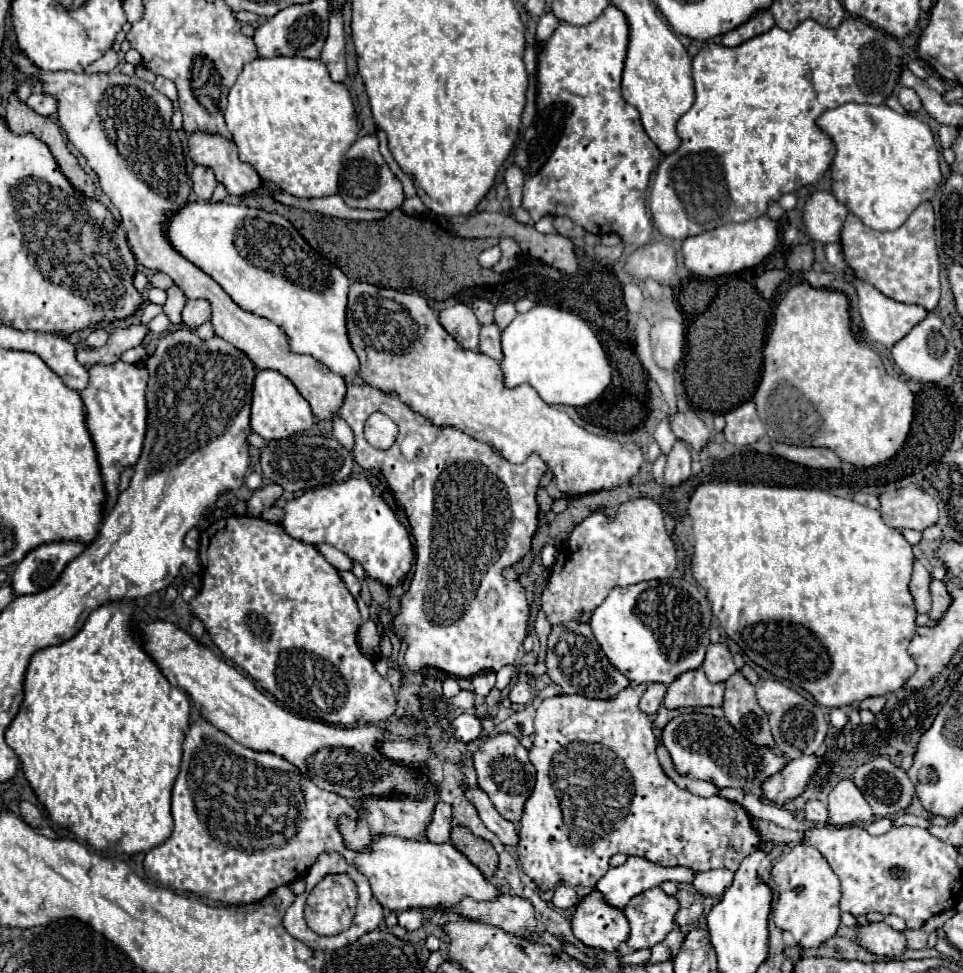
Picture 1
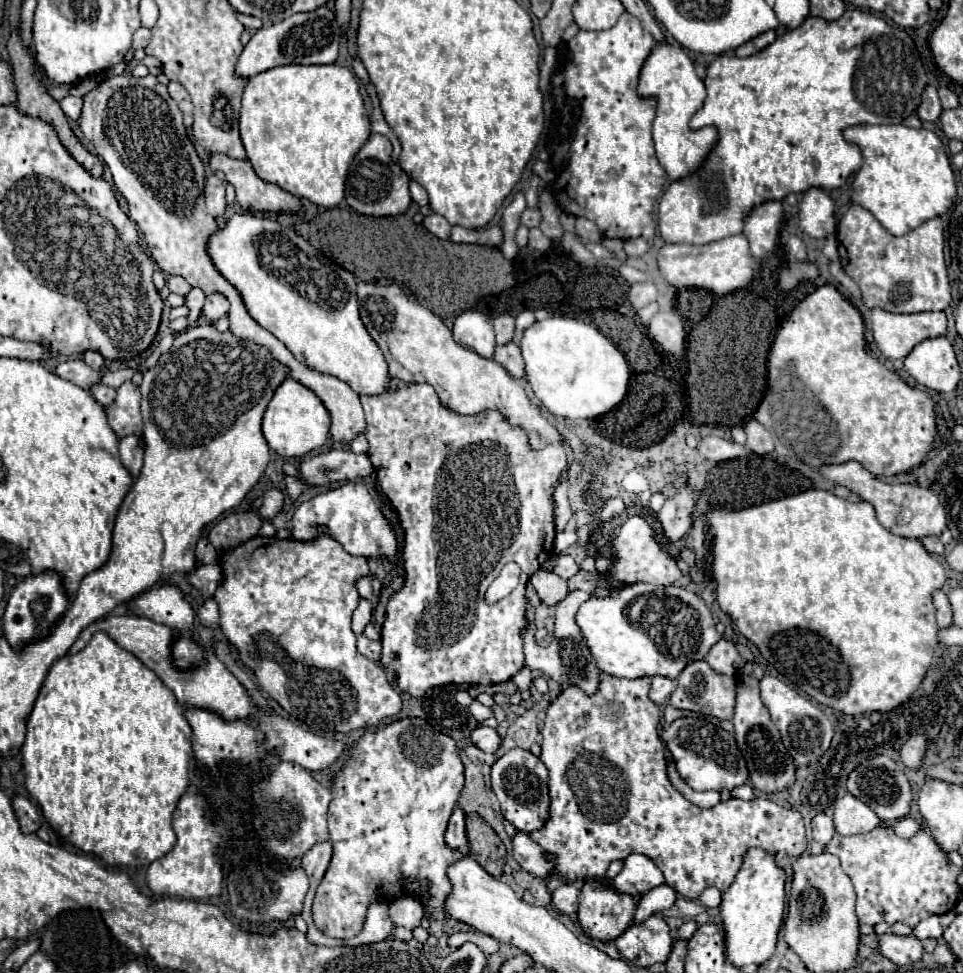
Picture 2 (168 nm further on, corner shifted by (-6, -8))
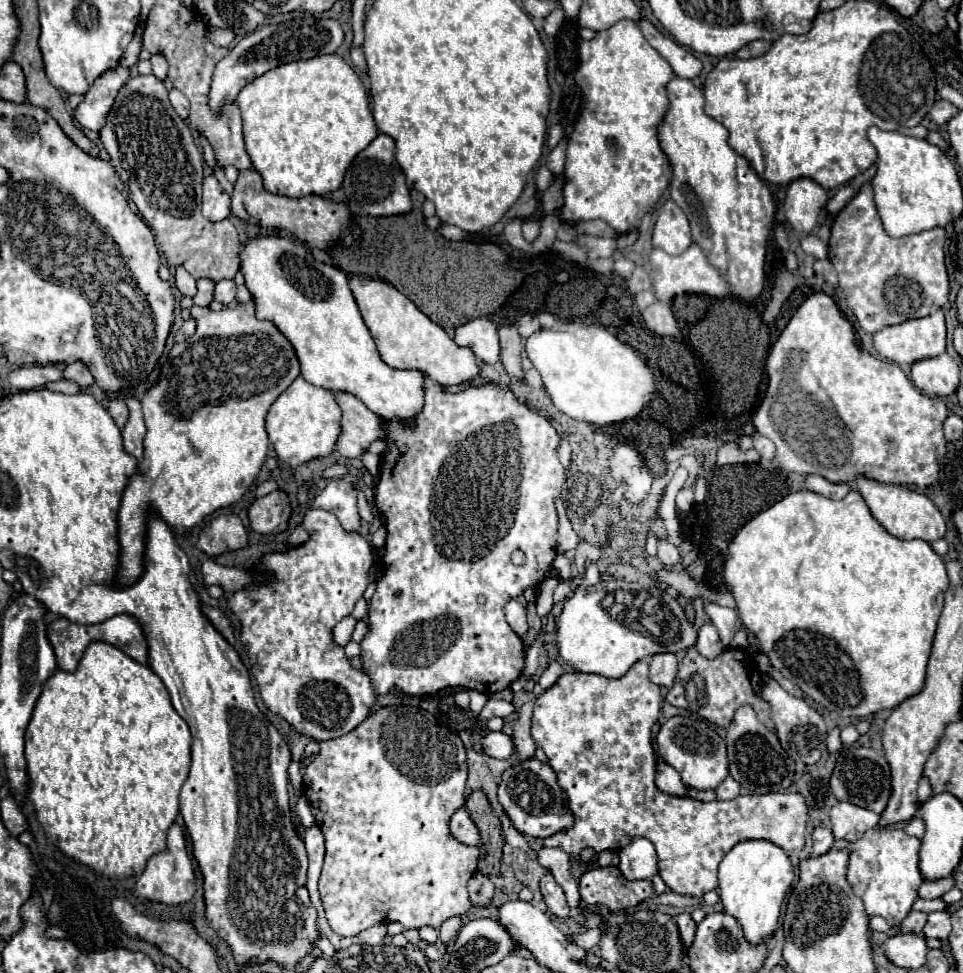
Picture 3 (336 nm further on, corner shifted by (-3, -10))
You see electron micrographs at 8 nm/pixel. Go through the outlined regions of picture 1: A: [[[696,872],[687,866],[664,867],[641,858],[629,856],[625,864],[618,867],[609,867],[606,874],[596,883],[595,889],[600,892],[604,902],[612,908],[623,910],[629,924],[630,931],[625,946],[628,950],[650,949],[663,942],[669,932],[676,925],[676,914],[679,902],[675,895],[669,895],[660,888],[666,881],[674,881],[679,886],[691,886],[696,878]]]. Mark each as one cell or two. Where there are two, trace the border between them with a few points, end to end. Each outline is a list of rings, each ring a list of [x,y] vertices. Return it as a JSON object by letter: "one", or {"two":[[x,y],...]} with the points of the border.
{"A":{"two":[[659,886],[649,887],[636,894],[623,909]]}}

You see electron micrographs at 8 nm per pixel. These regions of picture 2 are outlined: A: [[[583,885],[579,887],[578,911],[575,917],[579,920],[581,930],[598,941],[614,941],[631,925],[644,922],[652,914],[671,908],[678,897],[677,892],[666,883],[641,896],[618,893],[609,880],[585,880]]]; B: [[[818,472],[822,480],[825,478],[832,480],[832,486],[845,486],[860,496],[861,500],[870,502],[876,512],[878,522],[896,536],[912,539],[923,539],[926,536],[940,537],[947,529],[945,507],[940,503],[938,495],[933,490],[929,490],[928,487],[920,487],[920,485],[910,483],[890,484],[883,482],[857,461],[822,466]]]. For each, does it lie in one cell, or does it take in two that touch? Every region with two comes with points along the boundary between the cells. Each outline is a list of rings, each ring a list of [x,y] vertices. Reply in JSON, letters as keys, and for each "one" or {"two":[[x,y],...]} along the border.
{"A":{"two":[[640,896],[633,912],[631,924]]},"B":"one"}

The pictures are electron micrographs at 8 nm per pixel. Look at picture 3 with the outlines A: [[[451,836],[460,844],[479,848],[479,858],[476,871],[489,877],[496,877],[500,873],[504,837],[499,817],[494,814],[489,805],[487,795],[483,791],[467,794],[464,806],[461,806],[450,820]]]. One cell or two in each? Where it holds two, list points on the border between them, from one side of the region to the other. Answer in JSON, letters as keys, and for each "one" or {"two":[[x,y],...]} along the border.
{"A":{"two":[[464,804],[468,816],[477,829],[478,844]]}}

